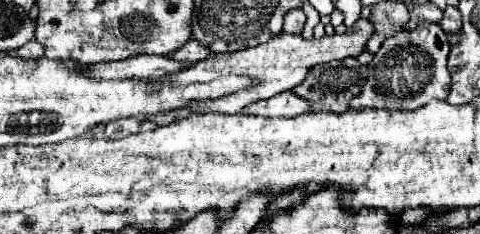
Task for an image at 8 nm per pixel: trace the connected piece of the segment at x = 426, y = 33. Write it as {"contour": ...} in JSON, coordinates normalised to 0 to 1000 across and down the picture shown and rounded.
{"contour":[[[873,98],[865,124],[840,124],[802,167],[794,209],[769,269],[769,329],[752,397],[731,423],[731,466],[798,457],[798,466],[873,466],[902,423],[931,432],[940,389],[940,312],[931,312],[935,158],[915,98]]]}

